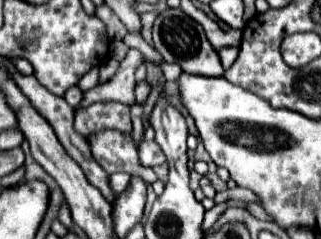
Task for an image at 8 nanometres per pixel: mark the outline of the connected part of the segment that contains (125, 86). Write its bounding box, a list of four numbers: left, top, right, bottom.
[80,49,146,107]

